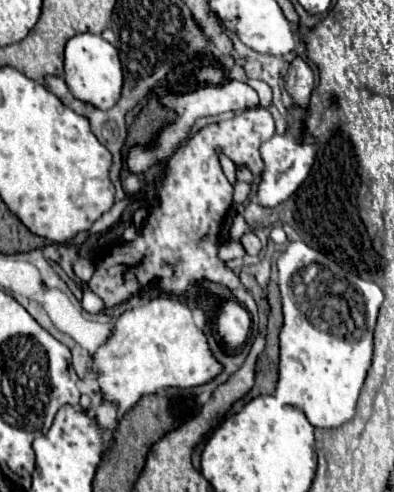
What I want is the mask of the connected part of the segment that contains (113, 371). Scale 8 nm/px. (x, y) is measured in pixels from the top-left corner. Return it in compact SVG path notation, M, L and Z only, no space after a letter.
M162 294L124 312L116 320L110 340L94 354L92 370L102 372L98 376L102 396L118 402L118 414L122 416L146 394L154 394L168 386L202 386L214 380L224 366L214 358L206 334L194 324L192 310L186 306L186 300Z

